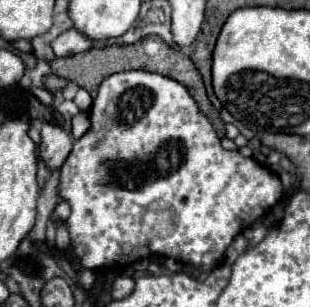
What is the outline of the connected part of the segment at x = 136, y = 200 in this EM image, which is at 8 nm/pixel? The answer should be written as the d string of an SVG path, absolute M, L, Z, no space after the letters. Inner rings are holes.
M130 70L104 78L90 110L90 122L90 130L74 142L70 156L60 168L58 184L58 194L72 208L66 220L72 250L88 270L127 266L150 254L164 254L210 272L222 262L226 248L240 230L262 218L282 198L280 178L252 158L224 150L194 98L182 84L166 76ZM138 166L148 168L148 178L140 188L136 188Z

